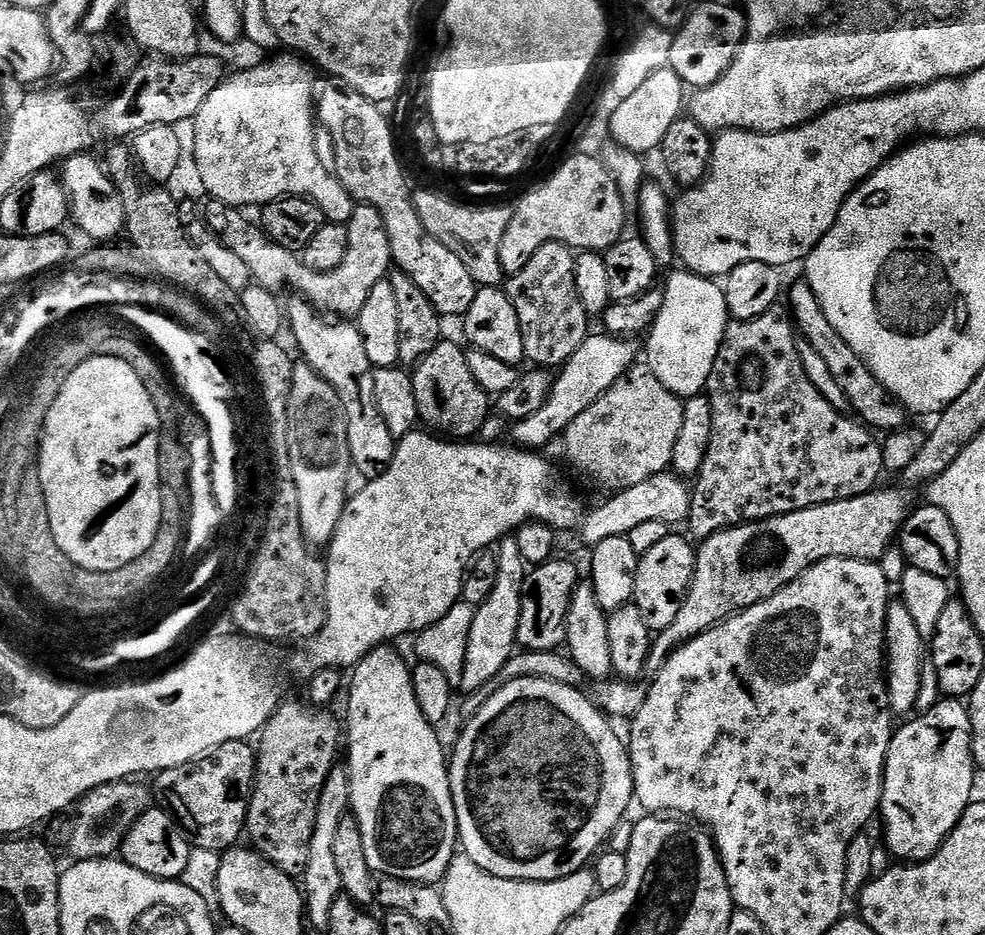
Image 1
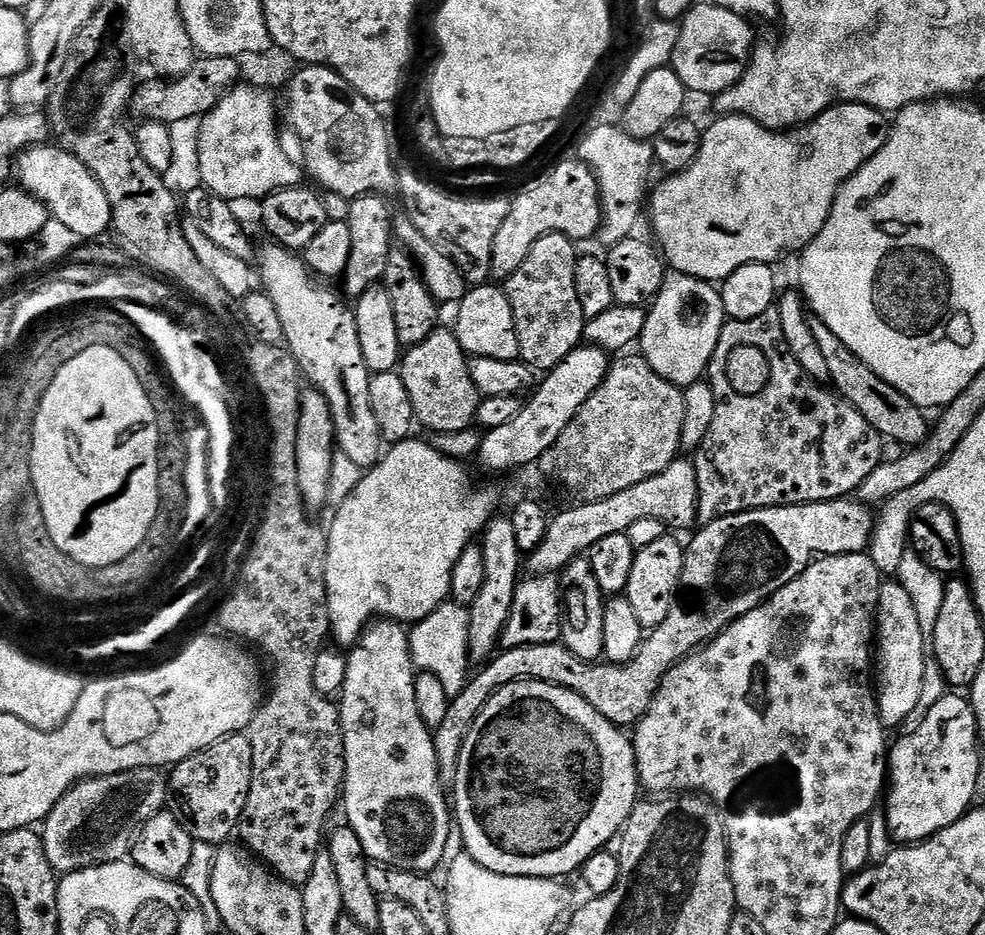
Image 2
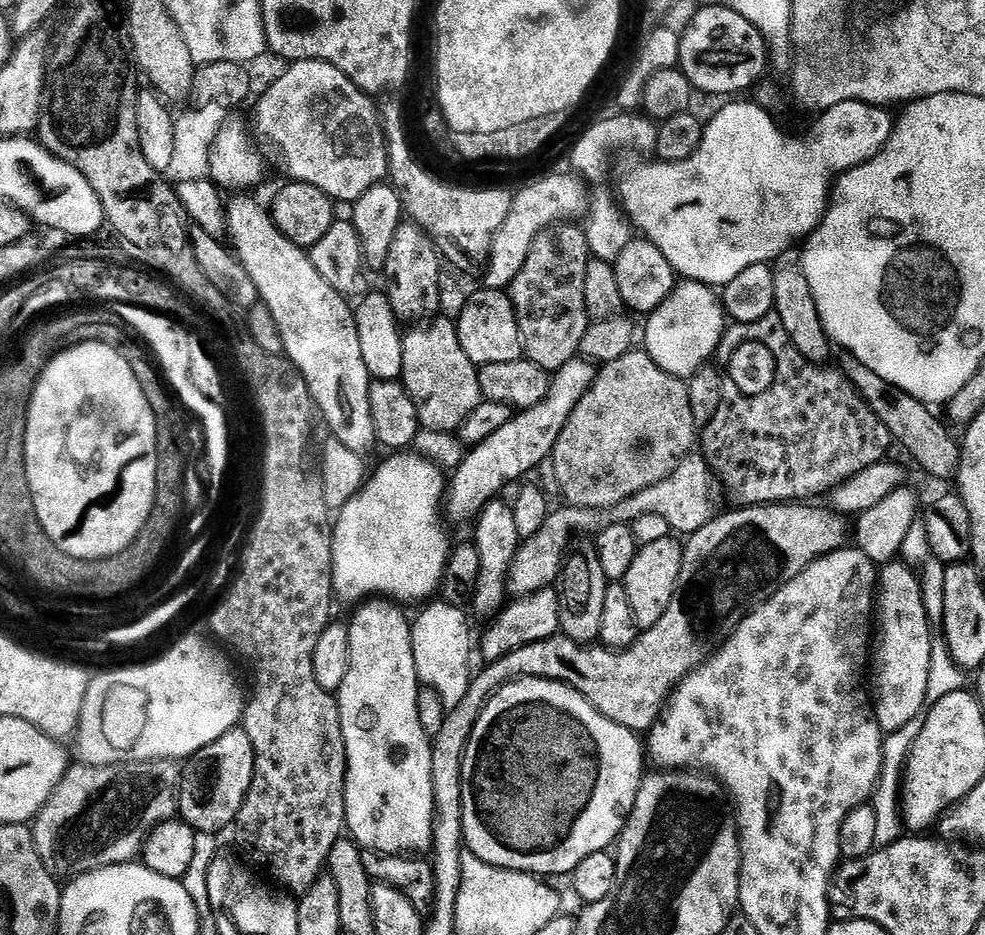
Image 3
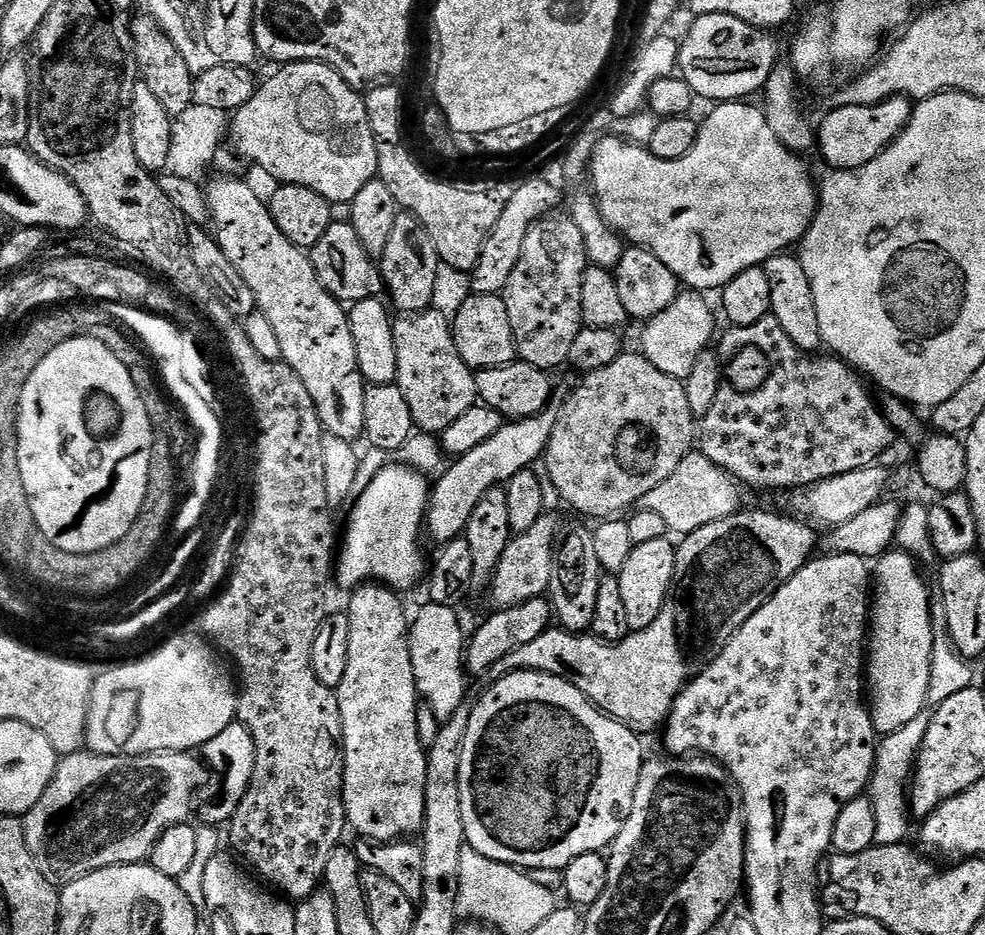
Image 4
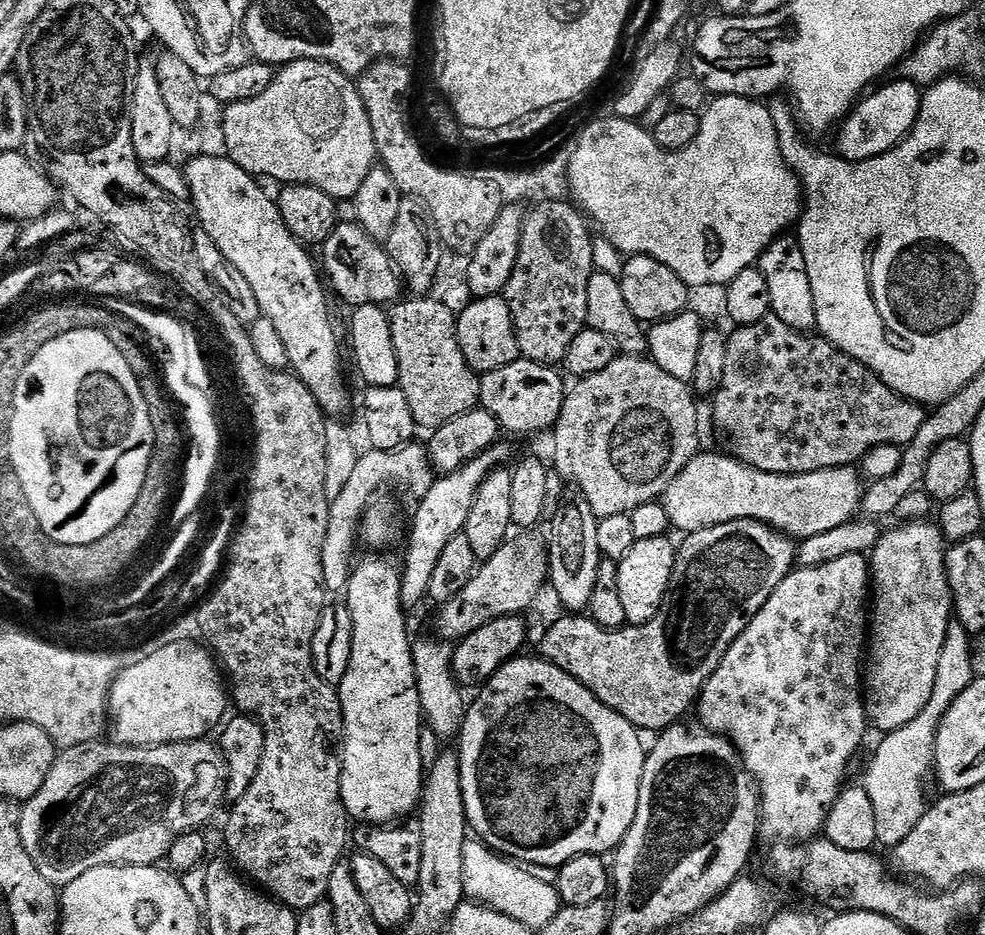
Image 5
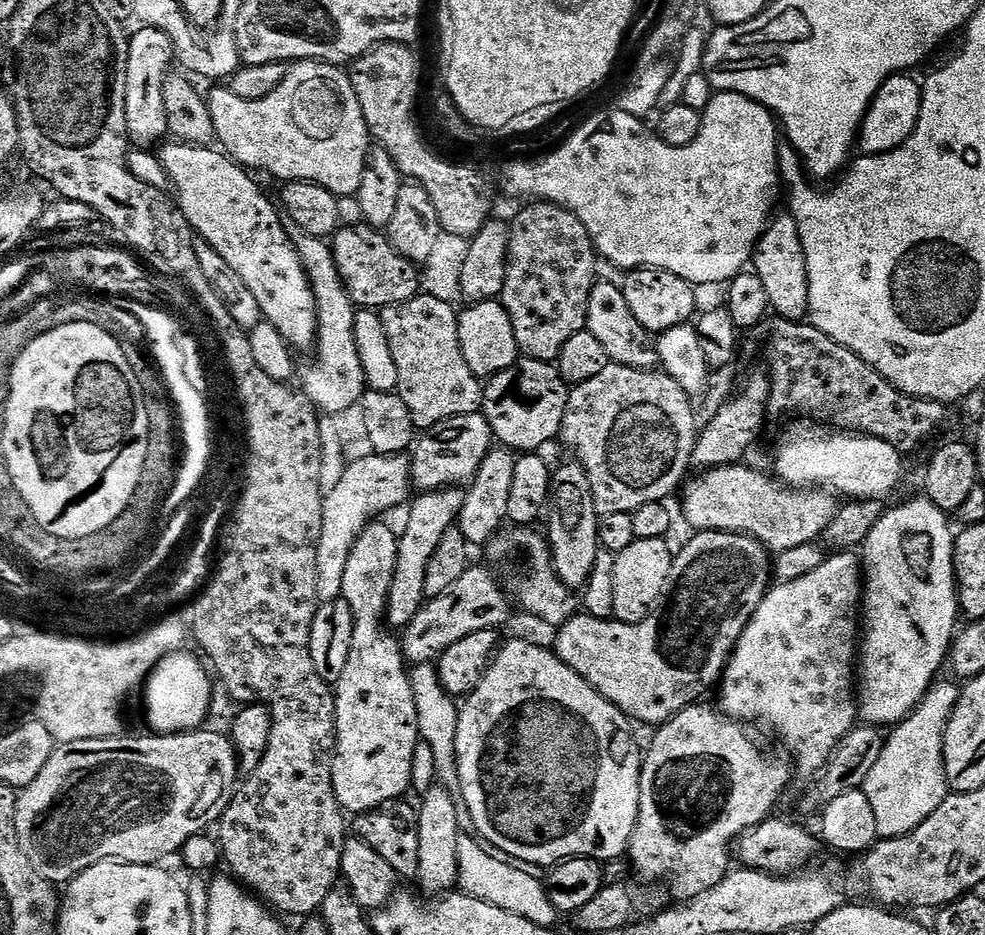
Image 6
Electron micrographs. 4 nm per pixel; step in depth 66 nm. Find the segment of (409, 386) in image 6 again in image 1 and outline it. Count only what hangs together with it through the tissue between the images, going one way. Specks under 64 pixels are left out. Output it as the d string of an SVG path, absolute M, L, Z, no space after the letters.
M441 340L430 354L426 354L426 358L415 365L412 381L418 414L429 429L448 438L472 438L479 433L490 414L490 397L478 382L474 382L468 352L463 347Z

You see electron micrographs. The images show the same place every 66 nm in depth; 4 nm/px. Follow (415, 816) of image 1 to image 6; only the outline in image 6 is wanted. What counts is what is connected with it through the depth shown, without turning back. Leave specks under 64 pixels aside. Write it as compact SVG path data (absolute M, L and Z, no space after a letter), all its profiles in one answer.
M372 522L365 527L360 536L357 537L354 542L354 546L350 550L350 560L346 562L346 574L342 577L342 590L340 591L340 596L346 603L350 606L350 610L352 611L352 617L354 618L354 638L350 642L350 658L346 658L346 670L342 670L342 678L338 678L338 682L334 685L334 691L336 693L336 754L332 758L332 781L334 782L334 794L338 798L338 802L340 803L340 807L344 809L345 813L348 814L359 814L361 812L368 812L372 808L381 808L383 804L389 804L391 800L401 799L405 794L404 791L409 791L412 788L412 759L414 758L414 750L416 749L416 745L421 743L420 731L418 730L418 710L414 710L414 690L412 689L412 682L410 679L409 669L406 667L406 661L404 659L404 649L402 647L401 641L399 639L396 640L391 631L386 627L386 613L388 610L388 595L390 594L390 582L394 578L394 566L398 562L398 546L396 545L396 541L398 539L397 533L394 531L391 532L390 529L387 528L384 524L378 524L380 522Z

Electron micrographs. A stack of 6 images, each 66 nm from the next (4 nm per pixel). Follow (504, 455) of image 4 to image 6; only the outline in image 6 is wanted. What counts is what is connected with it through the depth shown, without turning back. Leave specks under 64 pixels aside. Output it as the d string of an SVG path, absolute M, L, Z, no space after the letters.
M459 487L442 488L438 492L426 492L417 497L407 509L408 521L404 524L404 533L401 531L396 541L398 562L390 582L386 613L387 627L392 630L407 628L410 622L414 622L414 614L418 614L421 604L425 603L426 566L430 566L430 558L434 558L434 550L438 548L438 542L442 542L446 530L459 521L464 505L464 492Z

